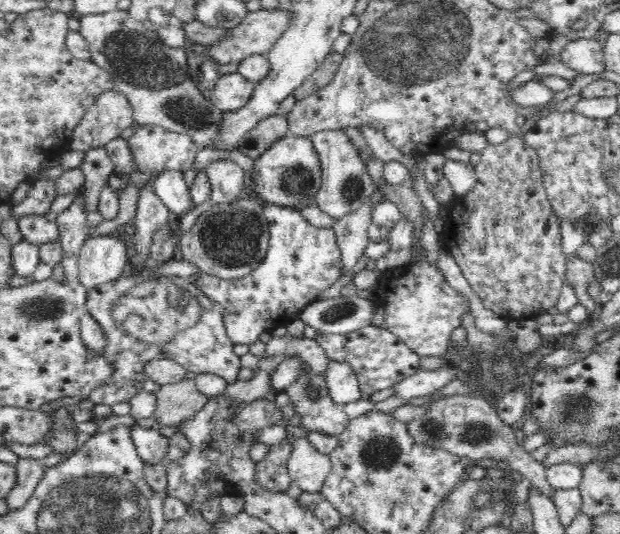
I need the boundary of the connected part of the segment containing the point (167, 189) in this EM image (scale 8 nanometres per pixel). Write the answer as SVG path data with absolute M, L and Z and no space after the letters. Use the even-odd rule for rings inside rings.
M168 170L157 174L152 178L152 186L175 219L184 215L193 203L184 172Z

